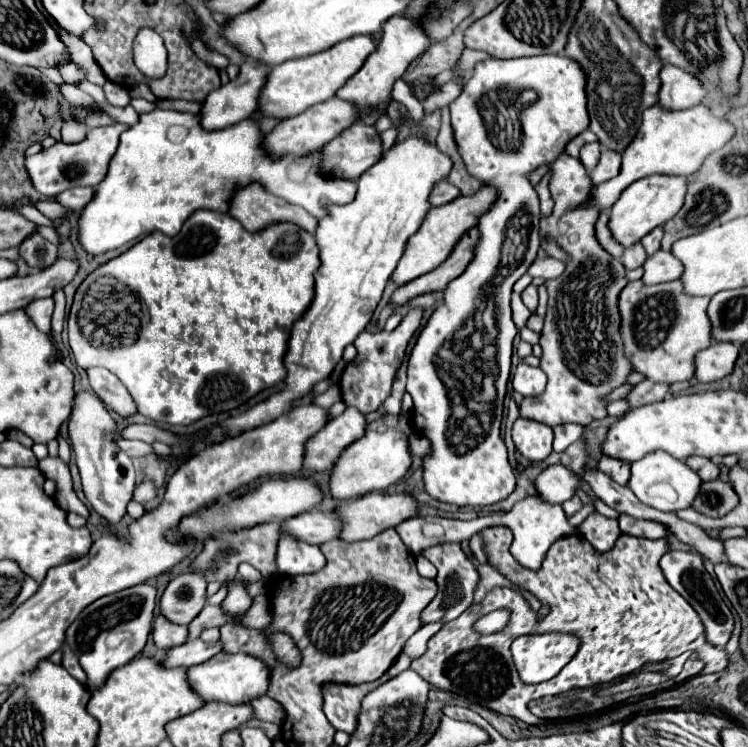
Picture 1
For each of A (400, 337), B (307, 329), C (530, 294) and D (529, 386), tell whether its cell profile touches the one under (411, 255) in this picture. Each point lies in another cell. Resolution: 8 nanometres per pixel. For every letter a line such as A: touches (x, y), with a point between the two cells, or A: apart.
A: apart
B: touches (407, 242)
C: apart
D: apart

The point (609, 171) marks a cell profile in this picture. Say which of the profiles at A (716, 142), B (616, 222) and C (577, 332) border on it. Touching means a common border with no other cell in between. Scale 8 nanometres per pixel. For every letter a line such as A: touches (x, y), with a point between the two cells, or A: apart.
A: touches (612, 177)
B: apart
C: touches (590, 177)

